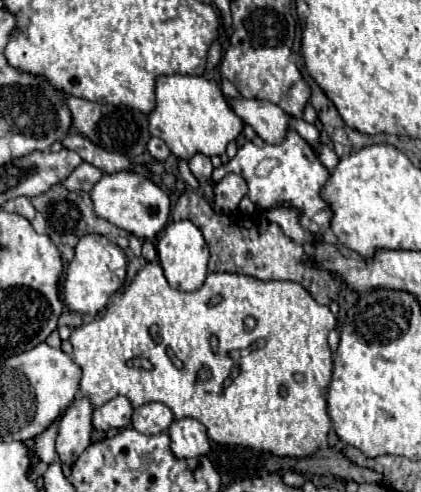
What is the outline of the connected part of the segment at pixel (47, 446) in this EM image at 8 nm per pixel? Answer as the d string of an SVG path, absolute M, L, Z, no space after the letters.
M53 424L53 428L49 428L49 432L43 432L41 436L37 436L35 454L47 464L55 464L59 458L55 452L55 436L57 436L57 424Z

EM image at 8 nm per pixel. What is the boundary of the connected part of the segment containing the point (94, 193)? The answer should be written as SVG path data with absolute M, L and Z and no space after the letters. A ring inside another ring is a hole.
M137 172L103 174L91 190L91 202L97 218L107 220L121 230L127 230L141 240L155 240L155 236L167 226L171 212L171 200L167 192L163 192L159 186Z

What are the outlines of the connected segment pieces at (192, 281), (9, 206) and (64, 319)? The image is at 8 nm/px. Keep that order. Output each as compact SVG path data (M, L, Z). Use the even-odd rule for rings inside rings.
M179 220L179 222L171 222L161 240L157 242L157 254L165 272L167 282L183 292L193 292L197 288L203 286L209 270L207 270L207 262L209 262L209 248L201 236L201 230L191 222L191 220Z
M19 196L19 198L15 198L15 200L5 202L5 204L3 204L3 210L5 210L5 212L21 214L21 216L27 218L27 220L33 220L33 218L35 218L35 208L33 208L31 200L25 198L25 196Z
M69 308L63 310L61 318L59 318L59 326L69 326L69 328L77 328L81 324L81 314L79 312L71 312Z

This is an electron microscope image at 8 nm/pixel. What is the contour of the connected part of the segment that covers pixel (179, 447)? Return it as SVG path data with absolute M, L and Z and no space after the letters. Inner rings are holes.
M193 418L175 420L169 428L171 450L177 458L197 458L205 456L211 450L207 428Z

